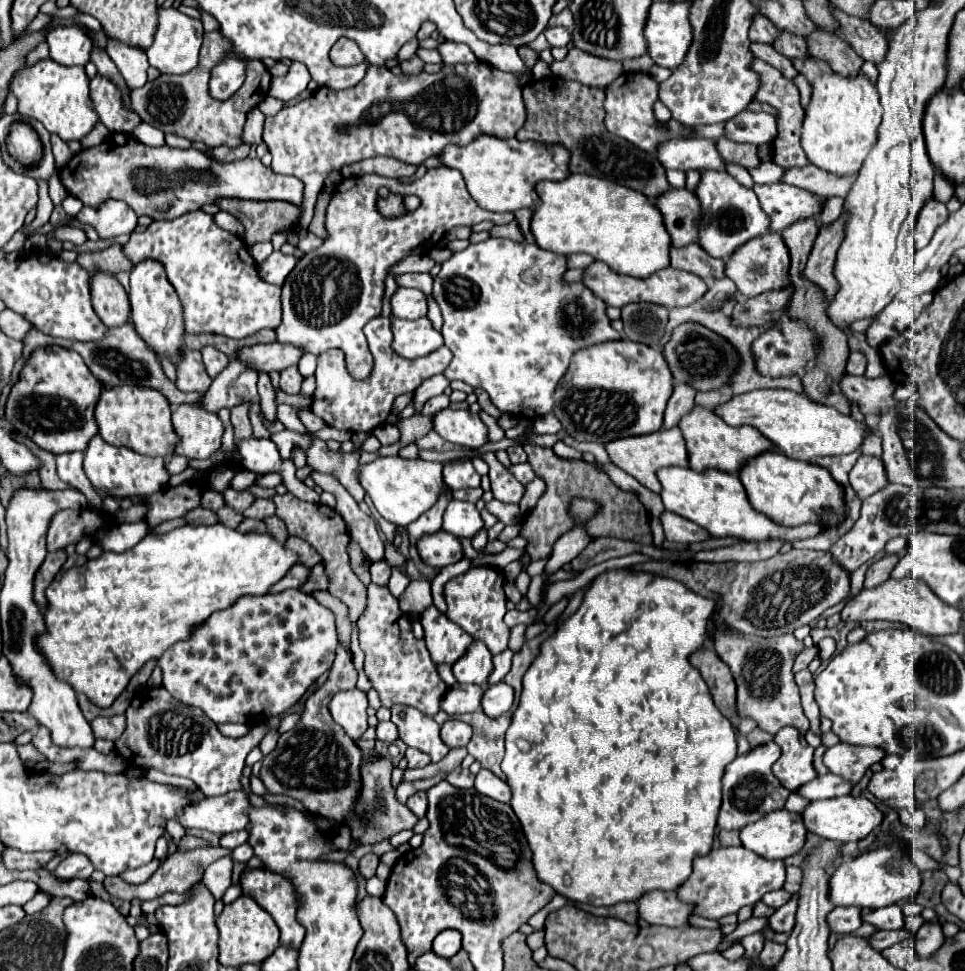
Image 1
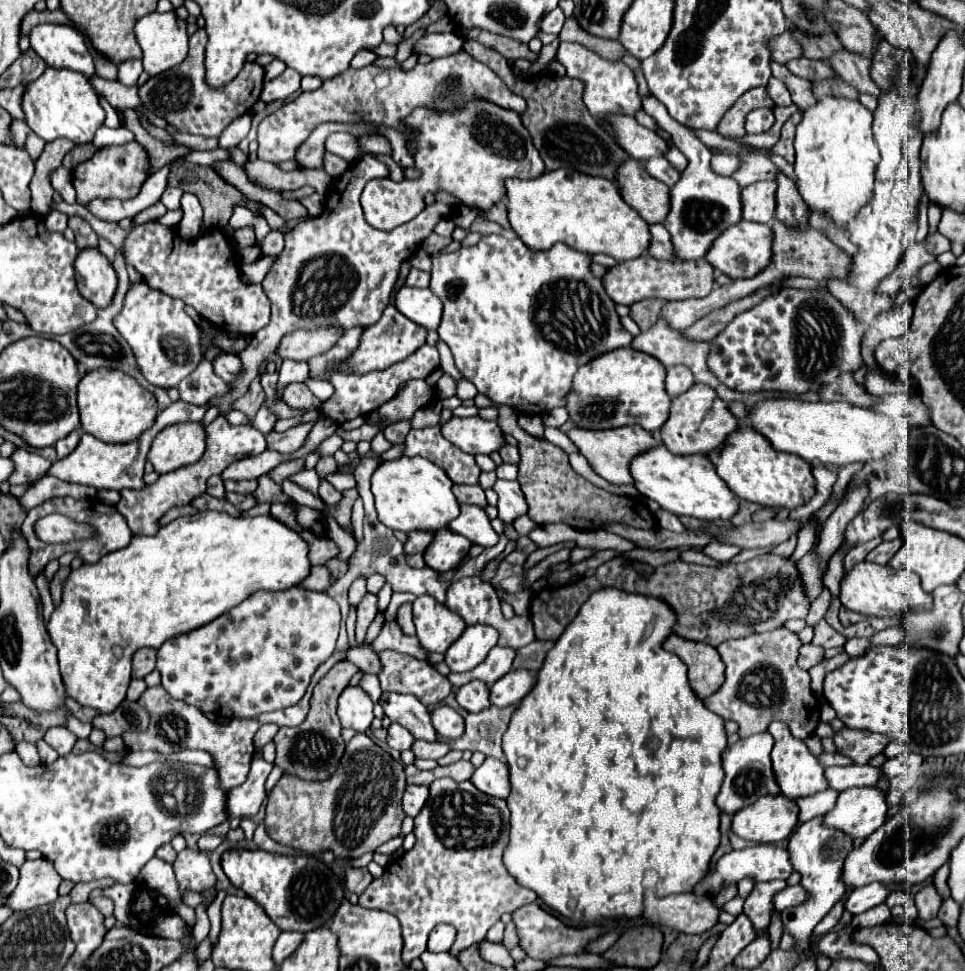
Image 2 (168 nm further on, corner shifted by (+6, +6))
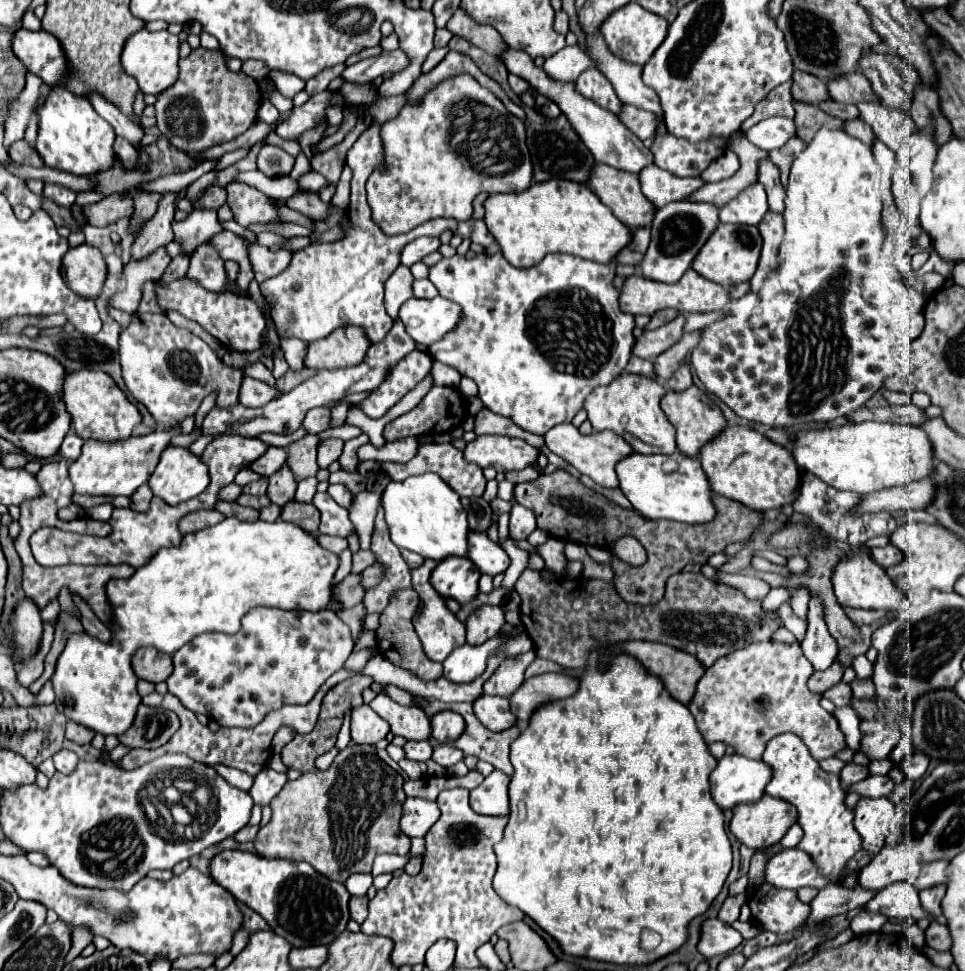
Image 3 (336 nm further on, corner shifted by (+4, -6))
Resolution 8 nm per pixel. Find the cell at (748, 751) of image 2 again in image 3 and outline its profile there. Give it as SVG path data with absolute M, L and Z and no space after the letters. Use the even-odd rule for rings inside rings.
M724 755L710 775L712 797L720 809L756 803L772 779L772 767L762 759Z

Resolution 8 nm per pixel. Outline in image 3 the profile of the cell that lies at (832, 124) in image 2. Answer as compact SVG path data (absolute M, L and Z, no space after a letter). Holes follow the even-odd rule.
M822 127L816 131L814 139L806 145L806 149L794 159L790 169L790 181L788 181L788 193L786 193L786 209L784 209L784 243L780 247L782 263L776 273L770 275L770 279L764 283L760 293L748 293L736 301L732 301L732 315L726 319L720 319L712 325L708 325L702 333L700 345L692 351L692 365L696 369L696 375L706 385L710 393L720 397L736 415L758 421L768 427L794 427L794 425L810 425L818 421L832 421L836 417L850 415L850 411L856 411L856 407L862 407L884 383L884 379L892 373L900 371L900 353L898 353L898 341L884 329L876 327L878 313L872 305L868 305L862 299L860 291L860 277L864 275L866 267L872 265L872 261L878 259L878 251L882 247L882 225L880 225L880 211L882 211L882 193L880 193L880 165L874 159L872 149L862 143L860 139L848 135L840 129L828 129Z

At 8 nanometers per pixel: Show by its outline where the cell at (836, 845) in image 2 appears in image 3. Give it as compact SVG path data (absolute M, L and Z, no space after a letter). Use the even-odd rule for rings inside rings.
M794 733L772 737L766 745L762 759L768 761L774 769L766 793L792 803L798 809L798 823L804 829L804 837L798 843L798 849L806 851L816 863L820 875L836 885L842 877L842 871L846 869L846 863L860 849L860 835L852 825L854 813L844 805L844 791L840 787L838 775L826 773L818 765L818 761L812 759L806 745Z

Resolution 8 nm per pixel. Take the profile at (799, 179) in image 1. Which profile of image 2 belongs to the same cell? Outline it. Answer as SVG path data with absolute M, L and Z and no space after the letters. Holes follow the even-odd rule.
M746 149L738 157L742 159L742 167L738 167L738 171L734 171L732 179L740 187L746 187L750 183L764 181L764 179L776 179L778 169L770 161L766 151L762 151L762 149Z

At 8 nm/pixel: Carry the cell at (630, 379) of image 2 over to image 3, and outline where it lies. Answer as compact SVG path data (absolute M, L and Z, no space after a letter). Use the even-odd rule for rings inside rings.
M624 371L612 383L596 387L584 401L584 409L588 411L588 421L594 431L614 431L632 443L636 453L666 453L672 455L676 451L674 443L674 427L664 415L660 401L666 395L666 389L652 377L636 375Z

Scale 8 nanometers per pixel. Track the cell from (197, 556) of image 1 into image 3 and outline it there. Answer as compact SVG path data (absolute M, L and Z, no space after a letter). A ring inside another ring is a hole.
M228 517L218 525L188 533L184 535L178 547L160 549L154 557L148 559L146 565L138 567L132 577L110 579L106 583L106 597L112 609L112 639L110 643L102 643L86 631L72 633L68 637L66 647L58 657L56 671L52 675L56 705L68 719L96 733L120 735L132 725L136 707L140 705L140 695L136 693L138 679L130 667L132 655L140 647L154 645L154 649L174 655L196 635L210 631L236 633L248 609L258 605L306 611L326 609L332 601L332 579L336 569L338 557L334 553L322 549L314 535L286 521L244 523L234 517Z

